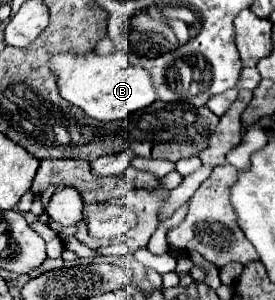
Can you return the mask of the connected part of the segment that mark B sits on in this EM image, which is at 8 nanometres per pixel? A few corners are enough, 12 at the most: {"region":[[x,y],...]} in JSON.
{"region":[[123,52],[55,54],[61,98],[101,122],[157,100]]}

